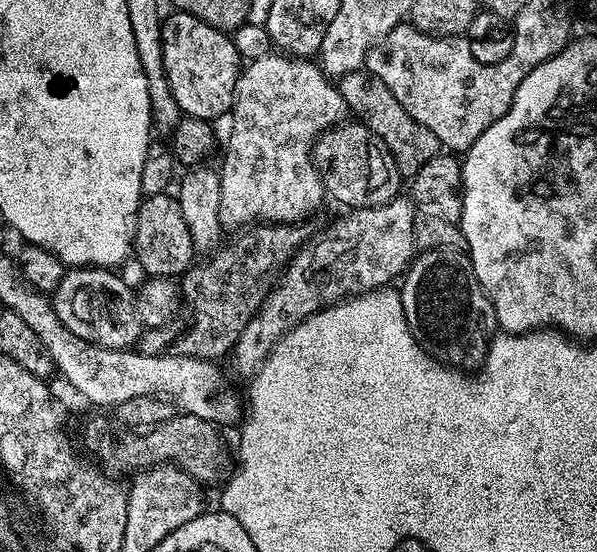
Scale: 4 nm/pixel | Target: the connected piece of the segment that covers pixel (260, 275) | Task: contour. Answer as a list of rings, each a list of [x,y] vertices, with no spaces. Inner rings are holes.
[[[289,223],[251,225],[240,230],[232,243],[224,242],[211,257],[215,259],[192,265],[181,277],[182,298],[191,299],[187,324],[176,335],[170,326],[144,330],[138,350],[145,355],[166,353],[208,361],[219,361],[222,355],[224,358],[235,346],[237,337],[241,337],[241,329],[259,312],[283,270],[291,264],[291,258],[308,242],[305,228]]]

